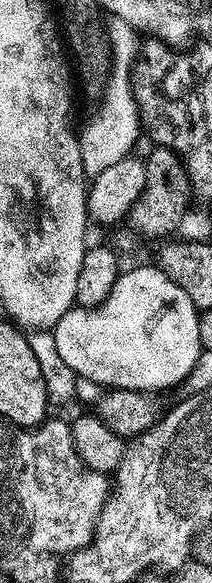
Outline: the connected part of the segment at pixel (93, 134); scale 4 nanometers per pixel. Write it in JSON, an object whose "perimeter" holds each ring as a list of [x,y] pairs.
{"perimeter":[[[115,19],[110,22],[111,35],[111,78],[107,80],[99,114],[78,134],[81,147],[81,163],[83,170],[89,175],[105,171],[105,167],[113,167],[113,163],[121,163],[121,159],[132,156],[135,140],[141,137],[139,104],[135,101],[135,88],[131,86],[131,78],[137,60],[137,31],[129,23]]]}

